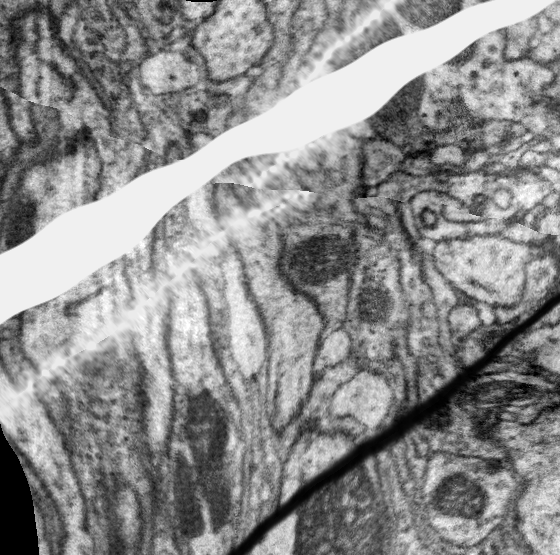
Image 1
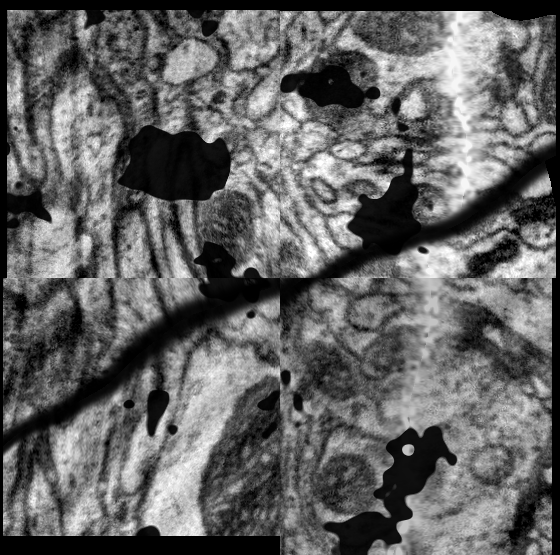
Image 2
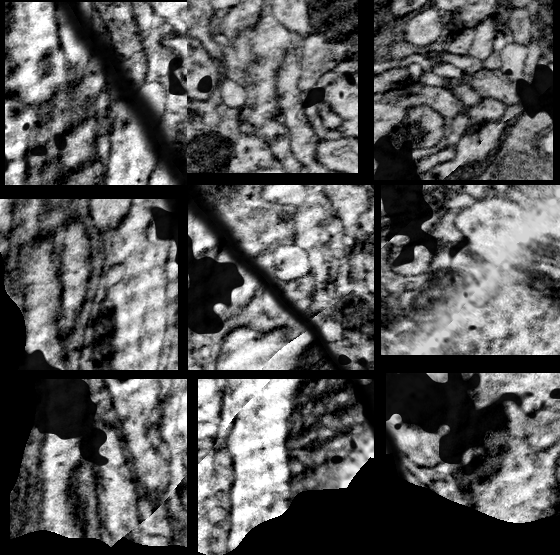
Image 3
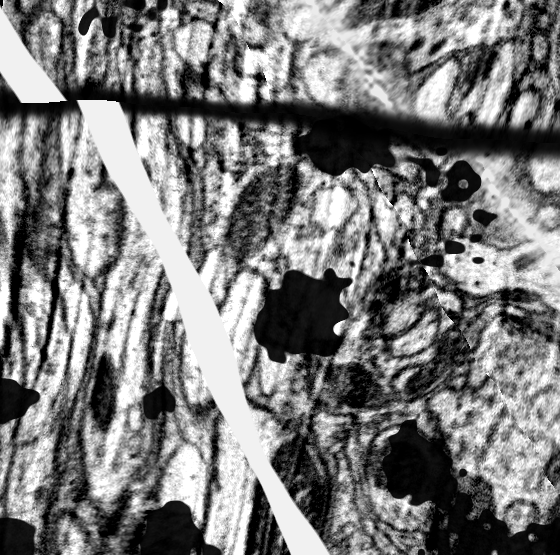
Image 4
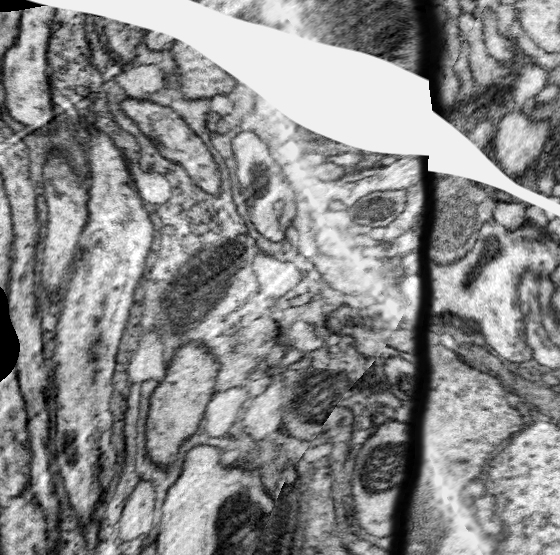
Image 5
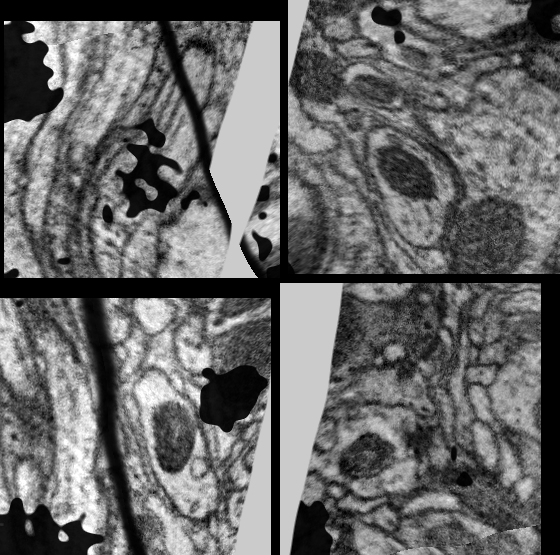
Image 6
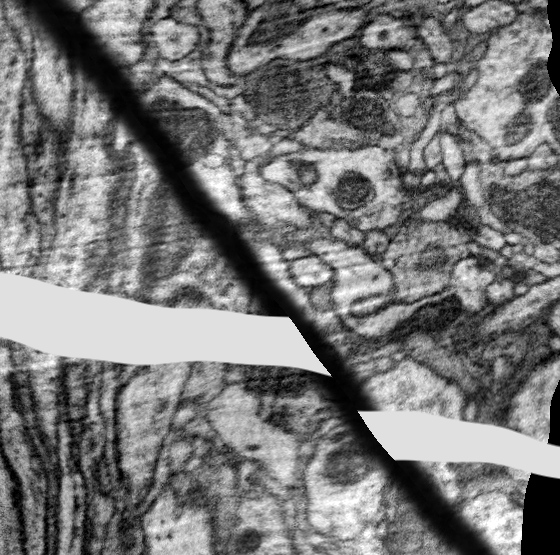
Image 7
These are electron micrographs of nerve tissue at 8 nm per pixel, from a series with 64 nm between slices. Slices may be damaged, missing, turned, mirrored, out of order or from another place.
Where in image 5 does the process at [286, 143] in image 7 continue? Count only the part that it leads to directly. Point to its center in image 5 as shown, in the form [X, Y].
[329, 172]

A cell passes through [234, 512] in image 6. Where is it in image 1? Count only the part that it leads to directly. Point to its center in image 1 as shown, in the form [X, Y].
[492, 269]

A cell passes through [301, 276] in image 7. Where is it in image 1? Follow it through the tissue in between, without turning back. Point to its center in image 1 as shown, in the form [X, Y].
[462, 320]

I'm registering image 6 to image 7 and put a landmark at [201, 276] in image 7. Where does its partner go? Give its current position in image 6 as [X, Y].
[204, 44]

